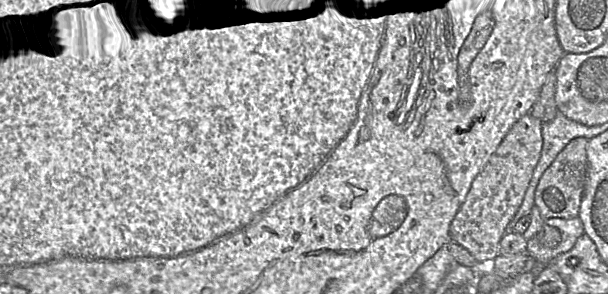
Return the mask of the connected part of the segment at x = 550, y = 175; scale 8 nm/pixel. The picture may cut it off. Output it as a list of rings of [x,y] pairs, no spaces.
[[[582,137],[571,140],[542,174],[535,190],[534,204],[539,208],[543,220],[579,217],[579,209],[587,181],[588,141]]]

